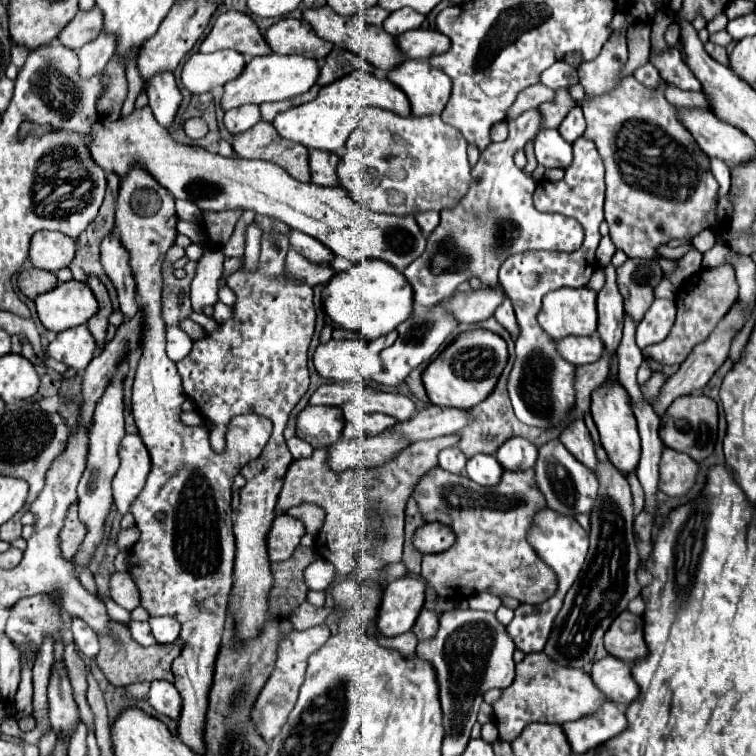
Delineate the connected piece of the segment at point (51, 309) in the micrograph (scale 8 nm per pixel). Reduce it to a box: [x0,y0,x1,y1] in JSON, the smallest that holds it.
[34,279,98,333]

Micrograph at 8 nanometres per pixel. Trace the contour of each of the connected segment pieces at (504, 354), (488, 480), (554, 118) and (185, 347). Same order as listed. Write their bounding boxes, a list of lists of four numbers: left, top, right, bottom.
[[422,329,508,409],[466,455,504,487],[540,89,576,127],[166,325,192,359]]

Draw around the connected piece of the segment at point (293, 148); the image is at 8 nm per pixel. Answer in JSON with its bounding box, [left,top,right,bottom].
[232,121,310,183]

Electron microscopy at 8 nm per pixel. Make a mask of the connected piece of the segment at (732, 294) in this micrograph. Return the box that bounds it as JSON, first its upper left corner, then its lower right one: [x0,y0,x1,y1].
[644,265,738,365]

